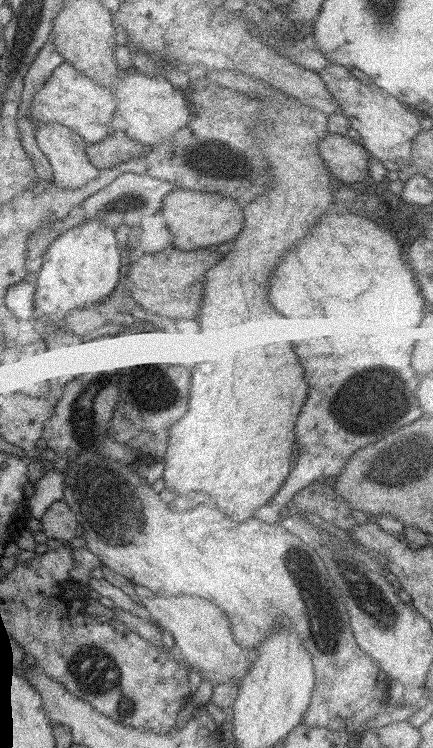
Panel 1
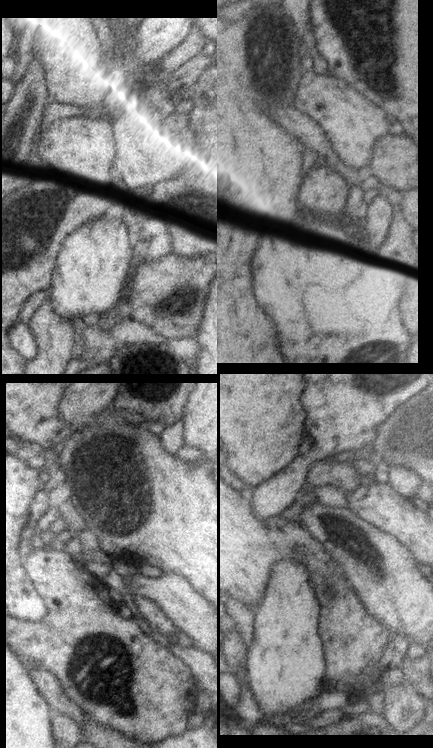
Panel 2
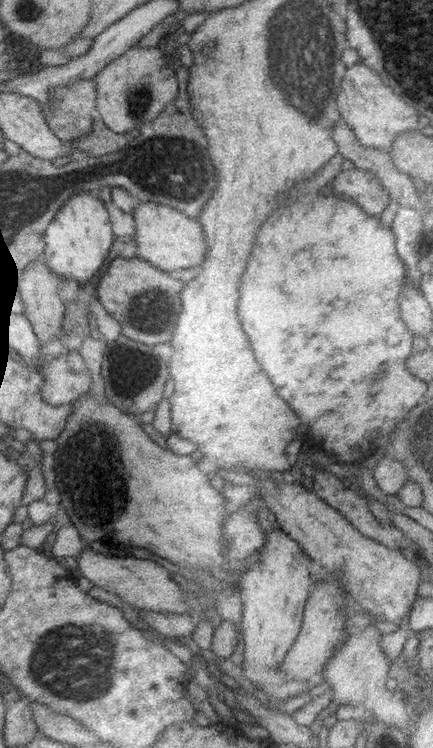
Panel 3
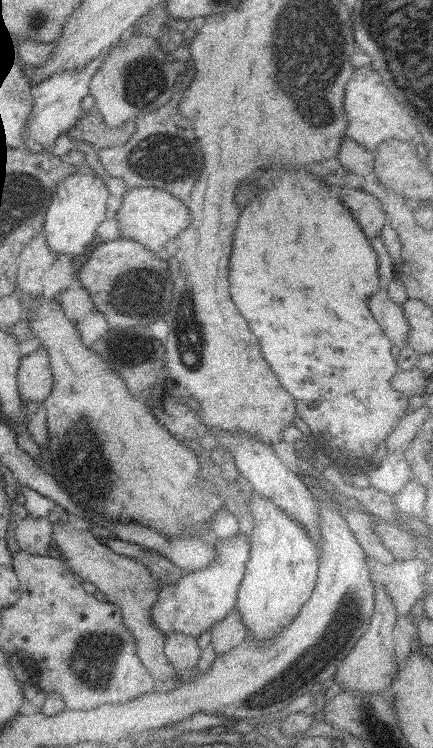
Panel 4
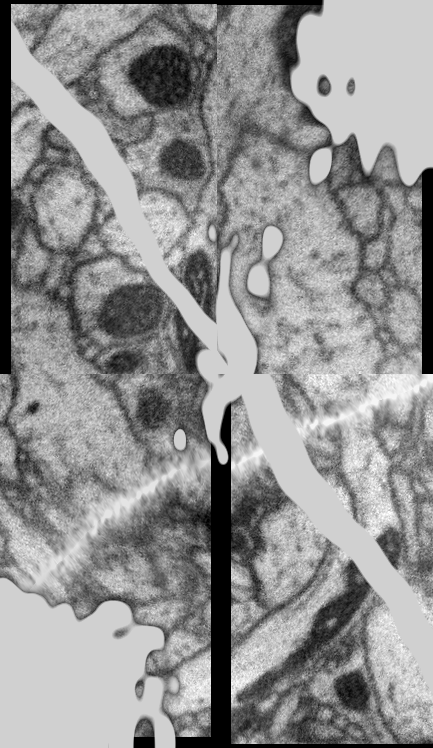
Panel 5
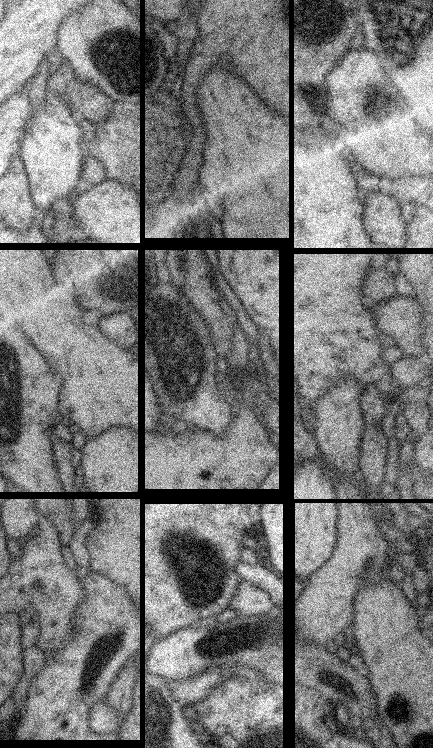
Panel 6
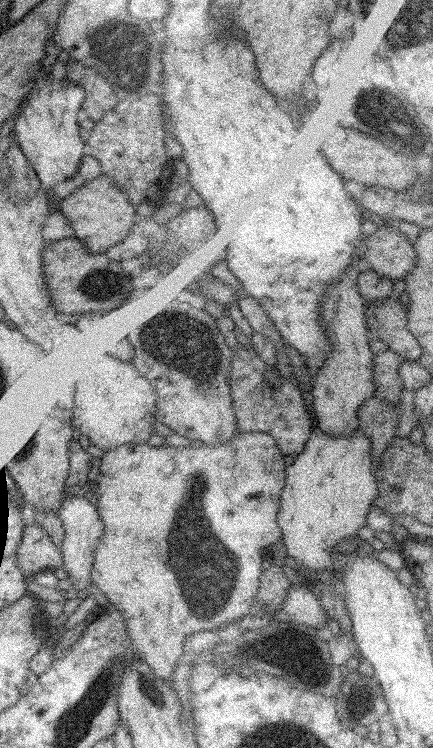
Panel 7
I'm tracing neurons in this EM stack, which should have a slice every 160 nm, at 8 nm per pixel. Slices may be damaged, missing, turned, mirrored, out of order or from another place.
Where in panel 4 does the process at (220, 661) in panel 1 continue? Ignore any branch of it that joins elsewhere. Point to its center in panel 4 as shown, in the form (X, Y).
(125, 582)

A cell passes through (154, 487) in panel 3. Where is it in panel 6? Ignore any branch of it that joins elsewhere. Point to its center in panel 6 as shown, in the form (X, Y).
(101, 388)

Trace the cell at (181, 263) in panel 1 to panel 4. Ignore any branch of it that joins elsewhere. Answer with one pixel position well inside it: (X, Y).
(128, 282)

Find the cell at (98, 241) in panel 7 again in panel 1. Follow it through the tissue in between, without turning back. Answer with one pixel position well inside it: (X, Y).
(199, 220)

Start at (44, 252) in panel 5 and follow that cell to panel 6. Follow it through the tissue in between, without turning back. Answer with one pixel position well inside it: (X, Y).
(9, 199)

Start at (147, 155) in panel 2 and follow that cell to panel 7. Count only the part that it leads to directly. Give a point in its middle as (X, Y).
(97, 31)

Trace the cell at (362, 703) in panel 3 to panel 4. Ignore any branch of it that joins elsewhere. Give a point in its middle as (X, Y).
(369, 668)

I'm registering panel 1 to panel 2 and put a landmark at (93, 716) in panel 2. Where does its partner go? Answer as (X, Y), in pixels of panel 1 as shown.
(85, 716)

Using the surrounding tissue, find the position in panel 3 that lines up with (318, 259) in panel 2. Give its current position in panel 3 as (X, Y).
(323, 291)

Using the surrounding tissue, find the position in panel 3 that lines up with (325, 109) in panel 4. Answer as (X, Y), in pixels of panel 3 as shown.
(325, 104)

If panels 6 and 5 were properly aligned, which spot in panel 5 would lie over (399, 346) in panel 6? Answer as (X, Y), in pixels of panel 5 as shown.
(378, 338)

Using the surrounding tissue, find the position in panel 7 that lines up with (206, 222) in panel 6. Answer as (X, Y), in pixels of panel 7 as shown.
(199, 239)

